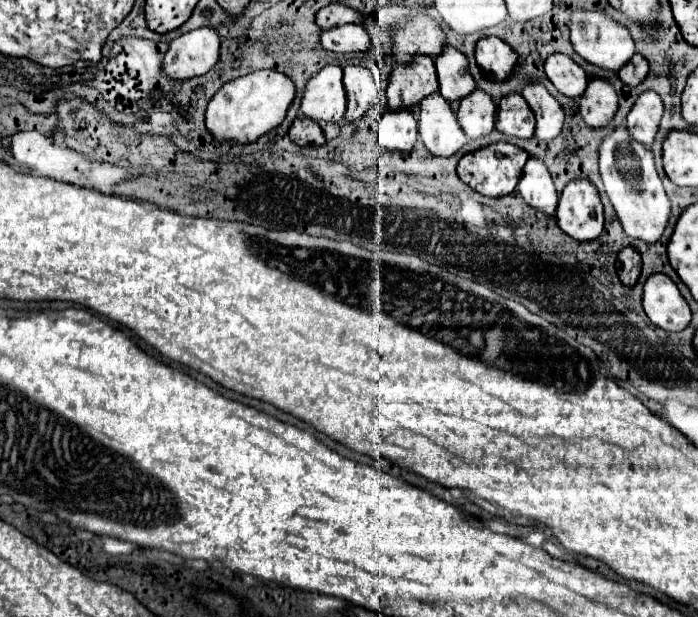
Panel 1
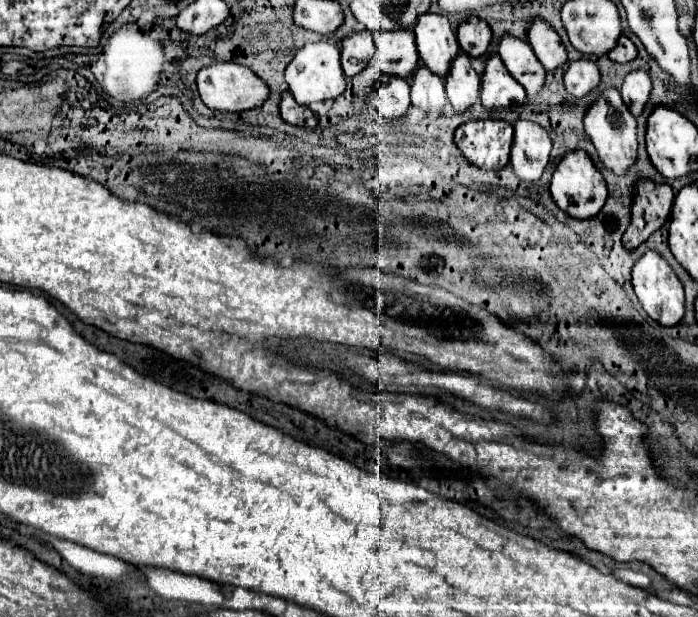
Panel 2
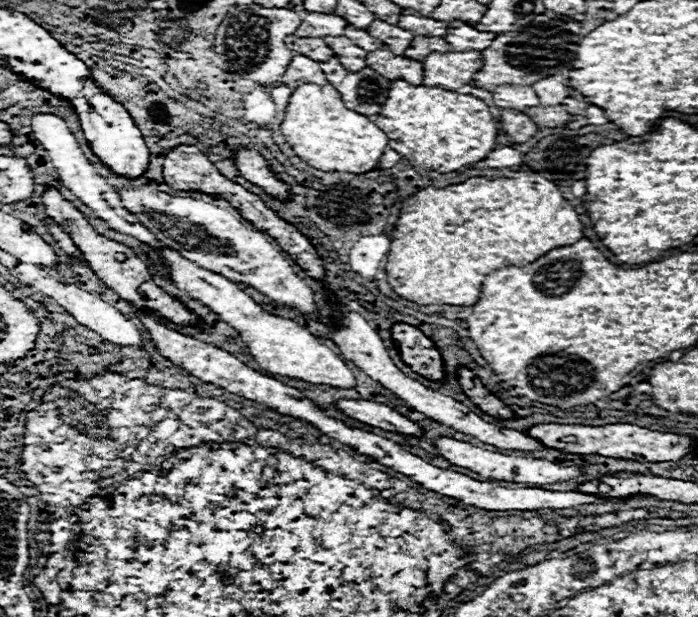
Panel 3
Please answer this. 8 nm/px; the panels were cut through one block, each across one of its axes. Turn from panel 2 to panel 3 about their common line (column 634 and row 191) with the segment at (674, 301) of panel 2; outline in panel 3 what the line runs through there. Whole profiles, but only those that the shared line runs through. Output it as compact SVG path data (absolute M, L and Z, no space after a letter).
M238 148L234 152L234 166L238 172L252 184L260 186L266 194L270 194L276 200L288 200L292 196L290 186L278 178L278 174L268 166L266 158L252 148Z

